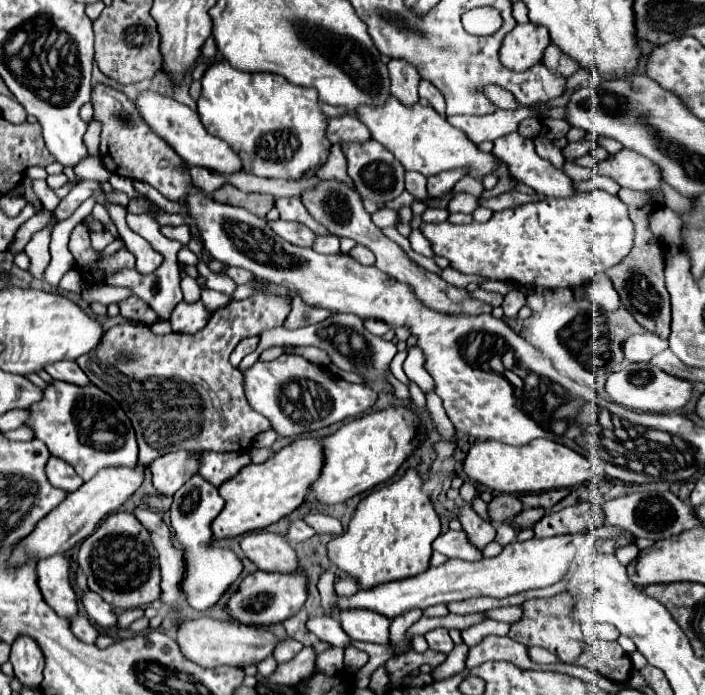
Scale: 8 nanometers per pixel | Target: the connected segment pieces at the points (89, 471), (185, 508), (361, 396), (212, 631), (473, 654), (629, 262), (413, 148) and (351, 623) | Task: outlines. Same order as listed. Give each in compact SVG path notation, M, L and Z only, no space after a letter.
M66 381L48 383L46 389L42 391L42 399L30 407L30 415L24 425L28 425L34 431L36 439L46 443L46 447L50 449L50 453L54 457L70 463L84 481L88 481L90 475L96 475L98 469L134 467L138 463L138 445L136 445L136 437L134 437L130 419L126 417L124 409L116 403L116 399L112 399L108 393L94 387L92 383L84 385L84 387L66 383Z
M194 475L188 483L182 485L182 489L174 493L174 501L170 507L170 523L174 529L174 537L184 551L186 571L180 587L184 599L196 611L208 611L210 607L214 607L244 569L242 561L236 557L234 551L212 545L214 535L210 525L218 517L222 507L224 507L224 499L218 495L218 489L212 487L208 481L200 479L200 475Z
M284 353L274 361L256 361L244 371L244 393L250 407L270 419L274 431L280 435L312 433L332 423L358 417L366 413L378 397L374 389L348 383L332 375L326 367L294 353Z
M198 617L198 619L184 619L176 623L176 643L180 647L180 653L190 659L192 663L198 663L200 667L218 667L218 665L232 665L232 667L244 667L250 663L260 663L264 657L272 655L276 643L280 639L274 637L270 631L254 629L248 625L236 625L236 623L224 623L212 617Z
M486 637L482 643L472 647L466 659L466 667L478 667L480 663L486 663L486 661L508 661L520 669L550 667L550 665L538 665L530 661L526 647L508 637Z
M620 189L618 197L628 205L630 219L636 229L636 239L632 251L620 261L620 265L606 271L606 275L612 279L614 289L620 295L622 305L630 311L630 315L648 331L660 335L662 339L668 339L670 335L670 295L664 287L664 259L658 259L658 239L648 229L648 215L656 209L656 203L640 191L632 189Z
M390 95L382 107L360 105L356 109L356 117L370 129L372 139L388 147L388 151L392 151L394 157L408 171L418 171L424 177L430 177L430 175L436 175L440 171L448 171L454 167L468 167L470 175L478 179L482 179L490 171L496 171L498 177L510 175L504 163L498 165L492 153L478 151L478 147L470 139L464 139L462 131L456 131L456 127L452 127L446 121L446 117L438 115L432 107L422 107L420 103L414 103L408 107Z
M344 609L340 611L340 625L350 639L388 643L390 619L368 609Z

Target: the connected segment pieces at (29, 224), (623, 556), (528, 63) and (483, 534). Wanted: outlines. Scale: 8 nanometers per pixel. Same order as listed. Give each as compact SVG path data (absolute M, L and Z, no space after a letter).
M42 211L42 213L34 215L32 219L28 219L28 221L18 229L16 239L14 239L14 243L12 243L12 247L10 247L8 251L10 251L12 255L22 253L22 249L24 249L26 243L28 243L28 239L30 239L36 231L44 229L46 225L50 225L50 219L52 219L52 213L50 213L50 211Z
M626 545L626 547L616 551L616 559L626 567L626 565L630 565L638 557L638 553L640 553L640 549L636 545Z
M534 23L516 25L502 41L500 63L510 71L526 71L542 61L544 49L550 45L548 31Z
M466 503L466 505L462 507L458 519L460 519L462 529L466 531L470 543L472 543L476 549L484 549L490 541L494 541L494 537L496 537L496 529L494 529L494 525L482 521L482 519L474 513L472 505Z

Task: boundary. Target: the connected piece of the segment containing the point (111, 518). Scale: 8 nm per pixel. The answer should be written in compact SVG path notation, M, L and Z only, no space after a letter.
M132 513L108 515L96 527L96 531L82 541L78 565L88 577L88 587L96 591L112 607L144 609L150 603L154 603L162 593L158 553L152 545L150 533Z

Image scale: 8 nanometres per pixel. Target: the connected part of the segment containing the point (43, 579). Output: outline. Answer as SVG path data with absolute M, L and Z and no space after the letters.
M64 555L38 561L38 585L46 603L66 619L76 617L78 599L70 583L70 563Z

